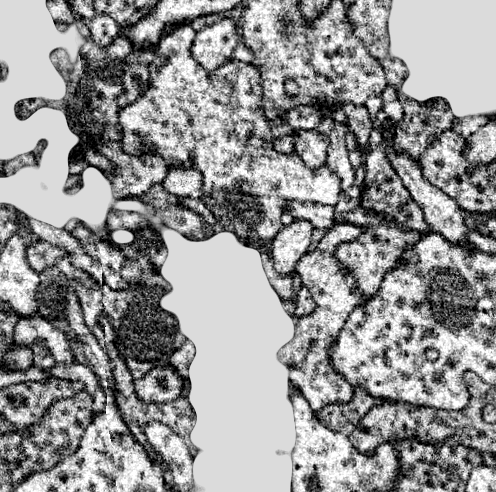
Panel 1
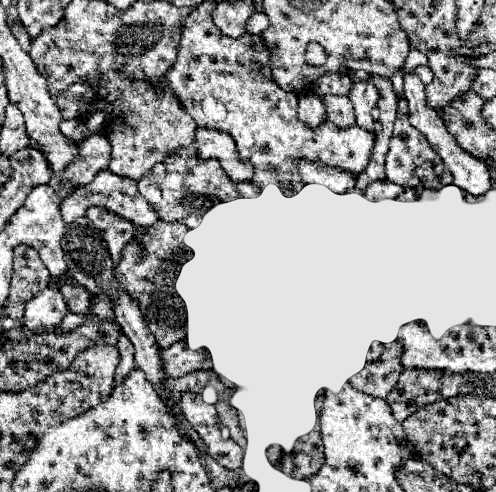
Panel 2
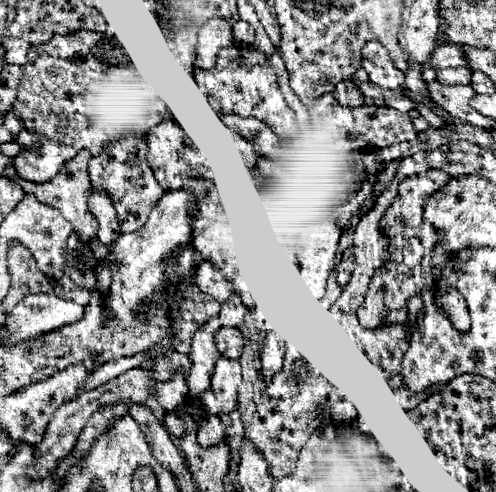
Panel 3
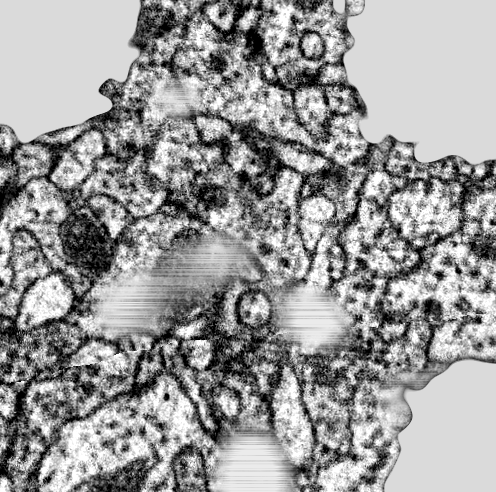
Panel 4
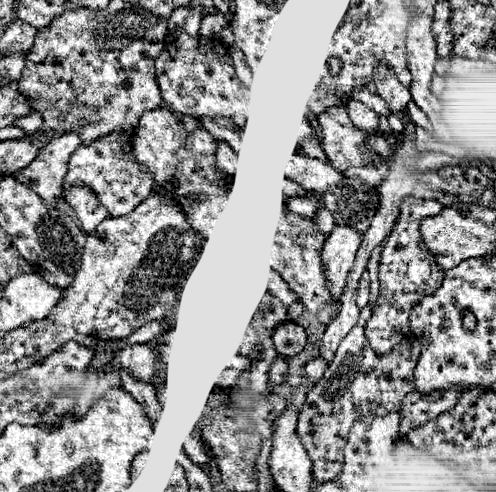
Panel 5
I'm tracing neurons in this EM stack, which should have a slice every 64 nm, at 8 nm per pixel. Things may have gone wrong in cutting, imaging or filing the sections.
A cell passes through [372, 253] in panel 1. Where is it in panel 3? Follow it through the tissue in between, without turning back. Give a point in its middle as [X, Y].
[472, 210]

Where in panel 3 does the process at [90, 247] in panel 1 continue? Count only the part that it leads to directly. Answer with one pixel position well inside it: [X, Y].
[123, 173]

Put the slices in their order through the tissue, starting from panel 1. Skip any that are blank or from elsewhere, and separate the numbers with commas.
1, 2, 4, 5, 3

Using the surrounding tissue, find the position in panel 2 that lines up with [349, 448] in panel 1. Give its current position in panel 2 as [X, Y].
[385, 411]

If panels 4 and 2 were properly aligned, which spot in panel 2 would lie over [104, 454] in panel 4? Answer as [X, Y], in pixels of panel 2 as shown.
[75, 466]

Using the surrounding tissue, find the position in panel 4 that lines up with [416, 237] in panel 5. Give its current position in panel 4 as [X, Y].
[390, 216]

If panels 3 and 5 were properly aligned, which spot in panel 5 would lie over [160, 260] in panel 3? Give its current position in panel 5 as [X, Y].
[154, 238]

